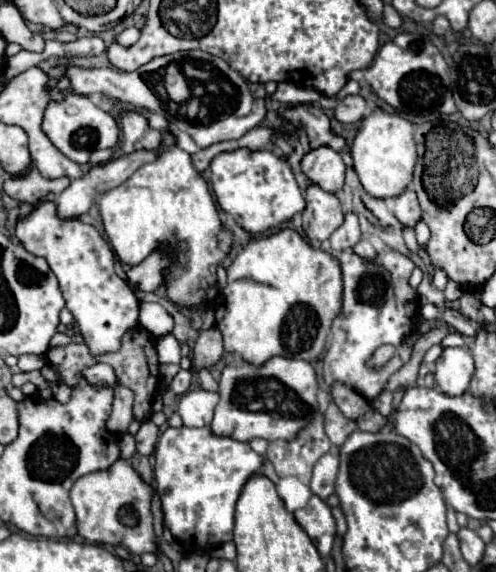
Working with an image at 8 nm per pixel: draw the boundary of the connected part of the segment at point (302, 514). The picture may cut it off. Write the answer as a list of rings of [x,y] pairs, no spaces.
[[[312,494],[306,508],[296,510],[294,518],[306,530],[306,534],[312,538],[318,552],[322,556],[328,556],[332,550],[334,536],[336,536],[336,520],[332,516],[332,508],[322,498]]]

